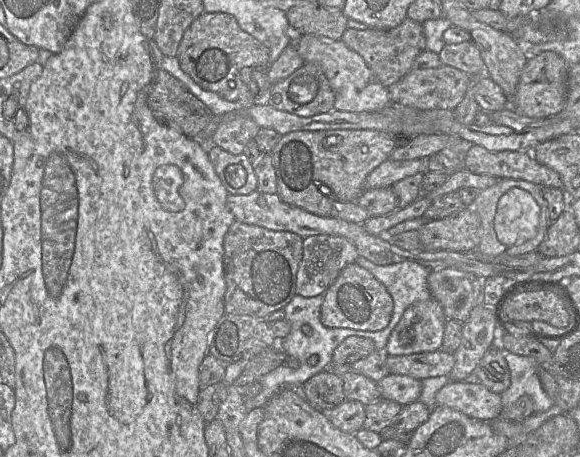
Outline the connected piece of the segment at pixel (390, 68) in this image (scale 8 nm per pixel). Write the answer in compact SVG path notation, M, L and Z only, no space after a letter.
M408 17L391 29L367 28L358 30L347 28L341 40L349 49L362 56L367 66L385 87L390 87L398 82L412 70L415 59L426 50L423 25Z

